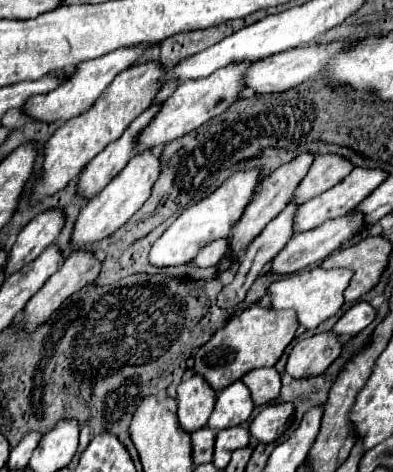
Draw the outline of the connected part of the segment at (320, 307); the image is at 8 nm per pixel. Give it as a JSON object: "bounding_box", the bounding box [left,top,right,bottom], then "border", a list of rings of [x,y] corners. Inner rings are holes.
{"bounding_box":[267,268,351,330],"border":[[[307,268],[295,274],[287,274],[281,280],[275,280],[267,292],[271,296],[271,308],[275,310],[295,310],[297,320],[307,330],[317,328],[323,320],[331,318],[343,304],[343,290],[351,280],[351,270],[323,270]]]}

